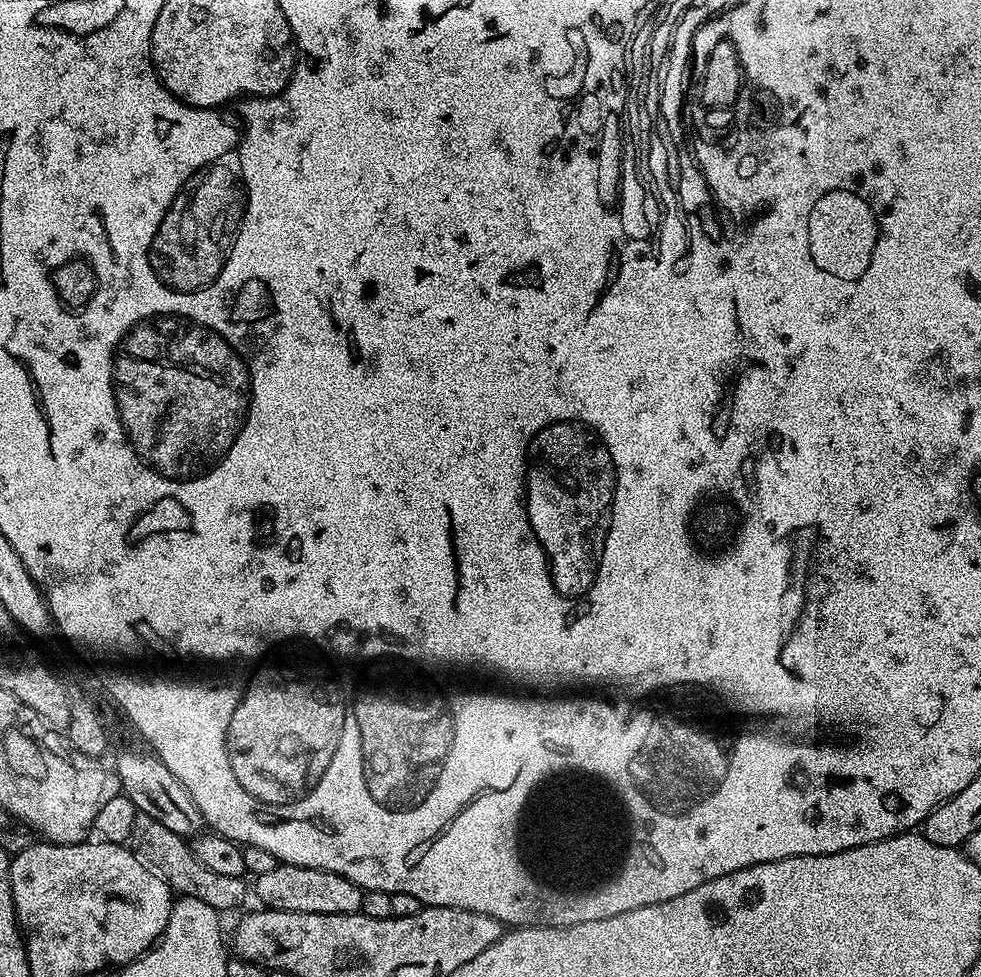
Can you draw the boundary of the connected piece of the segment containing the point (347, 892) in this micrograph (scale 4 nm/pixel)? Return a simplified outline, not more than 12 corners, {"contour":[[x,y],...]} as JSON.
{"contour":[[279,862],[257,876],[264,908],[359,912],[365,889],[333,872]]}

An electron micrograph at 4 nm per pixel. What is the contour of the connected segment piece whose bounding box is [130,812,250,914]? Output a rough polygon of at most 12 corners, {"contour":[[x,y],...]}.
{"contour":[[136,813],[130,847],[173,893],[221,914],[250,896],[214,874],[185,837]]}

